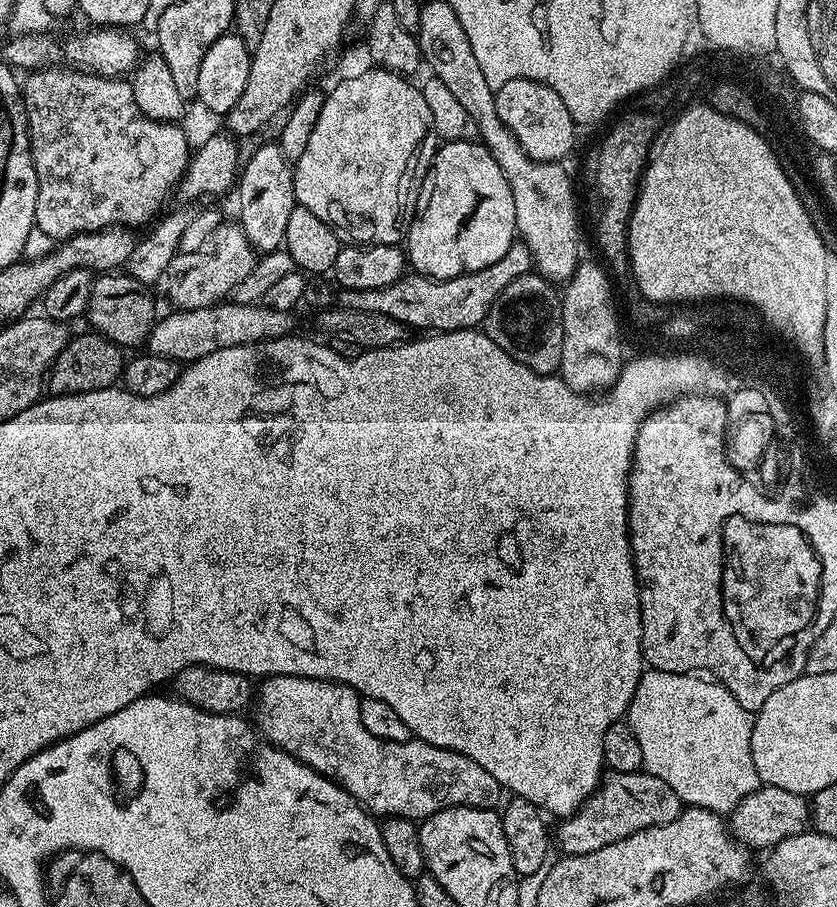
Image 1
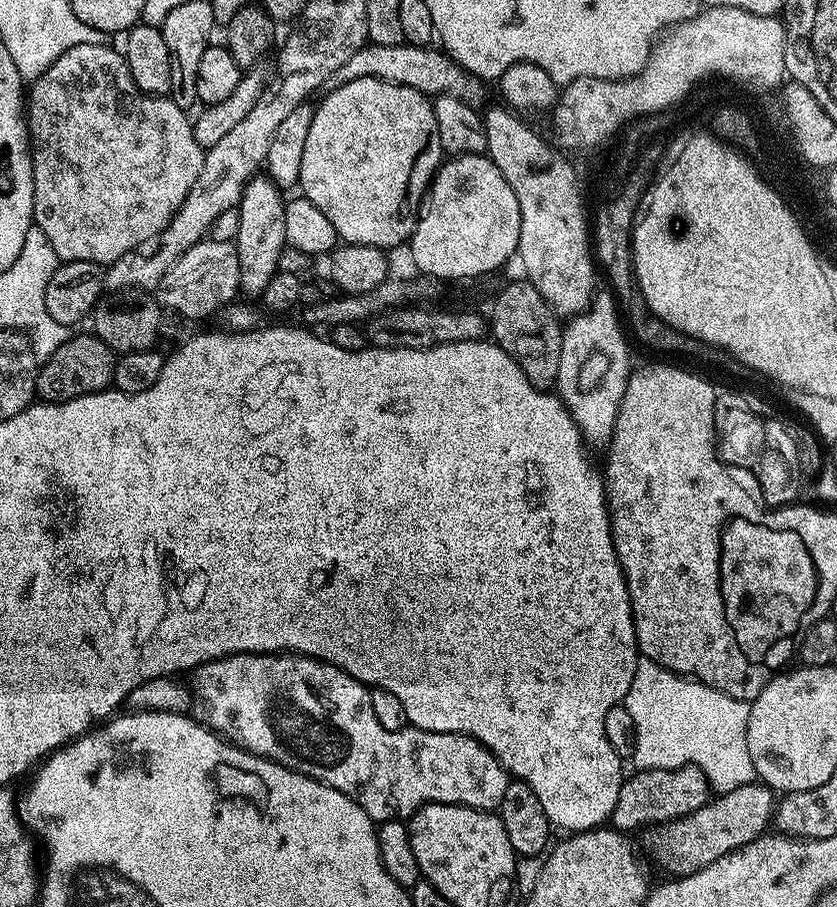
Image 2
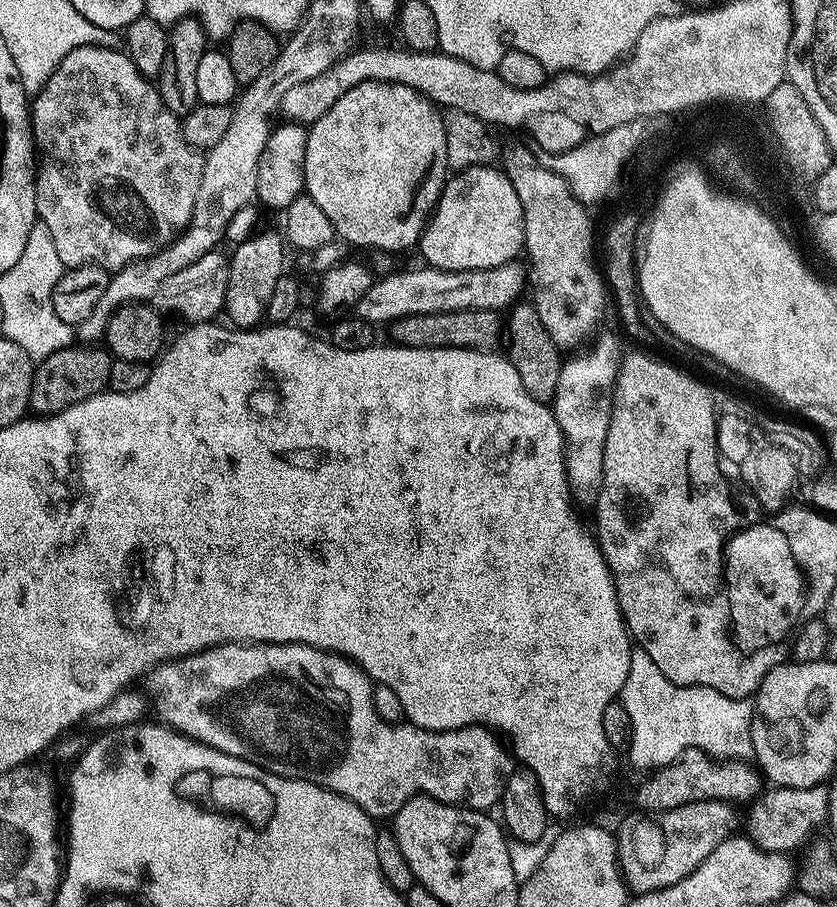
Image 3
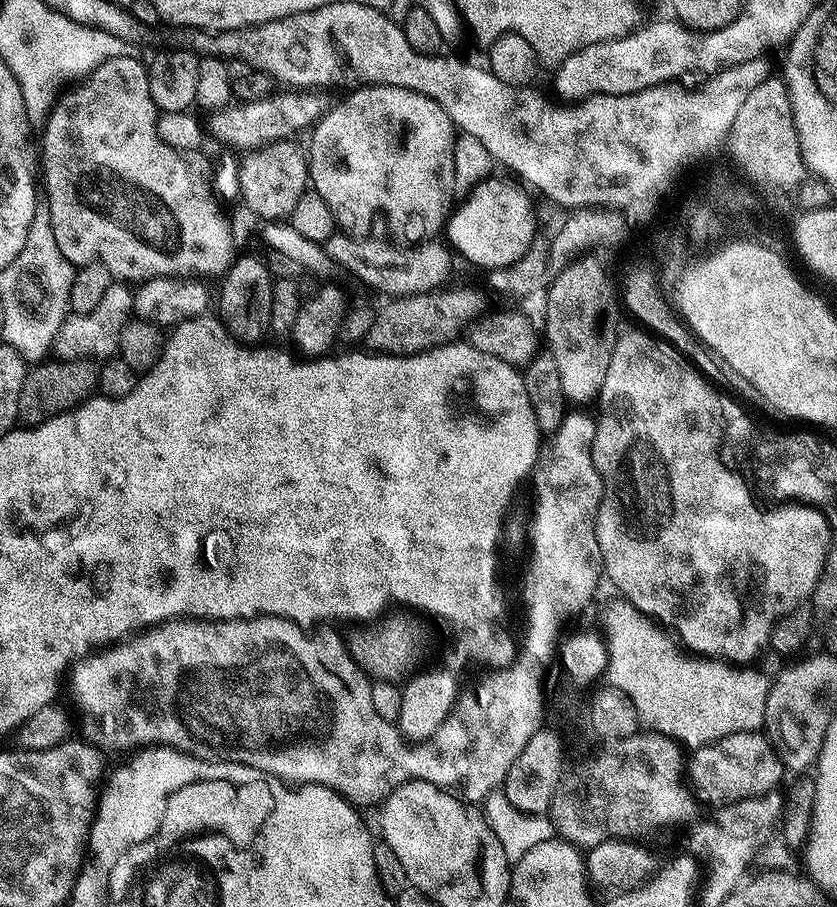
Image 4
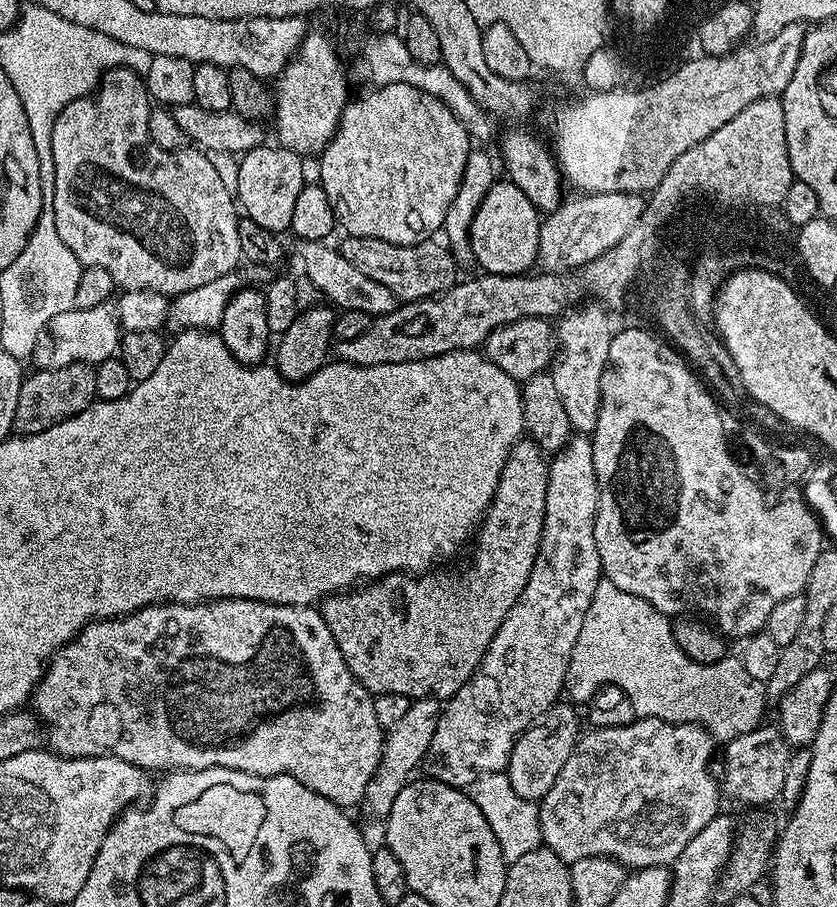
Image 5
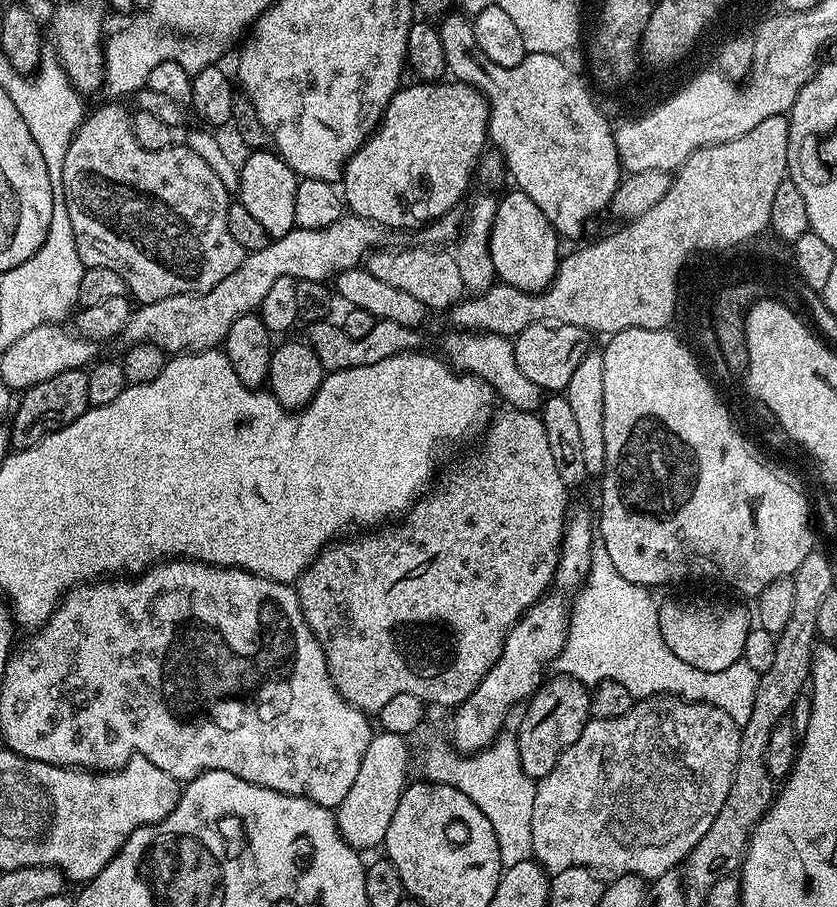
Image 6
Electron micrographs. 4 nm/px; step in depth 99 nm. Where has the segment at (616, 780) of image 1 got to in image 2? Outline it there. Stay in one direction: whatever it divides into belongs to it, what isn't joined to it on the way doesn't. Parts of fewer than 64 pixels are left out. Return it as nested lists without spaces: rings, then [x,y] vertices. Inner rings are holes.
[[[683,764],[680,768],[646,768],[623,781],[616,808],[610,820],[619,831],[628,834],[631,828],[665,824],[668,820],[681,820],[708,803],[710,785],[706,774],[698,766]]]

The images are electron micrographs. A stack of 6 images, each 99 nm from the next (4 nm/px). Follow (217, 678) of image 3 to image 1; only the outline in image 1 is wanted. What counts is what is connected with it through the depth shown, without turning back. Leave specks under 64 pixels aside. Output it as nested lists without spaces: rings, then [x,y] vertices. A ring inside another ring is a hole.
[[[274,676],[267,684],[268,693],[260,700],[261,706],[269,712],[268,725],[263,732],[267,743],[340,785],[377,818],[401,816],[422,822],[444,808],[492,808],[495,800],[502,795],[500,783],[486,774],[486,770],[482,770],[482,766],[478,766],[478,762],[469,756],[454,750],[435,748],[415,738],[409,738],[404,744],[374,738],[374,734],[362,726],[361,697],[344,684],[334,684],[330,680],[308,680],[304,676]]]

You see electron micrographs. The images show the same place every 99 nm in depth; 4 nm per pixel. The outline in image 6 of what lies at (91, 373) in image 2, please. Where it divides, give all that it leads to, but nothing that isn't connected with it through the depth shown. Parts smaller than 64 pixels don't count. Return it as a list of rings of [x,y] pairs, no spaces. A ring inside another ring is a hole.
[[[84,368],[62,370],[62,374],[54,374],[54,378],[46,378],[46,382],[38,382],[38,386],[30,386],[19,393],[11,413],[10,444],[13,449],[29,448],[42,438],[70,426],[90,407],[90,382],[88,372]]]

